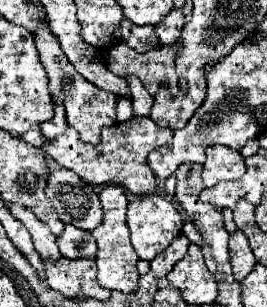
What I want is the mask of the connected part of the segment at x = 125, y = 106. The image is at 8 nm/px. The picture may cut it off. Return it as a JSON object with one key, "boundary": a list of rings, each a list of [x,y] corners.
{"boundary":[[[118,98],[116,110],[118,110],[118,122],[126,122],[126,120],[132,118],[132,102],[130,102],[130,100]]]}

